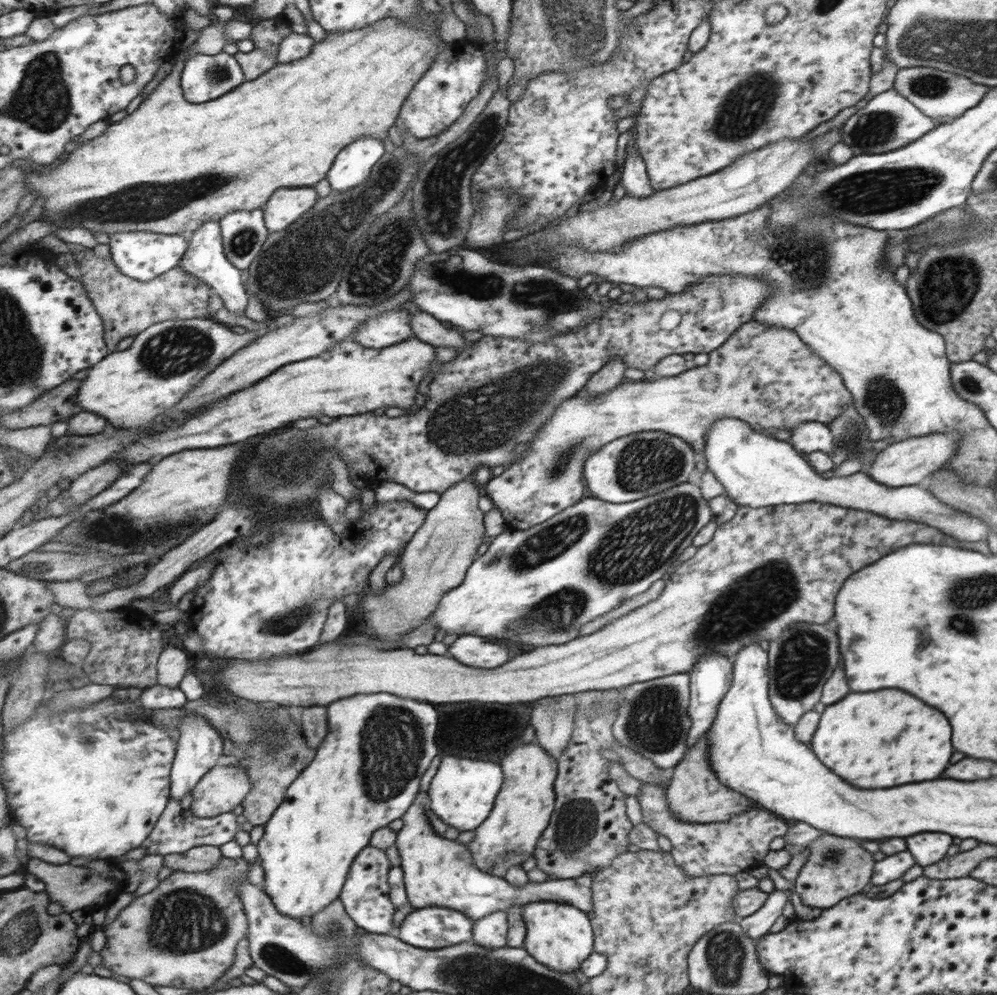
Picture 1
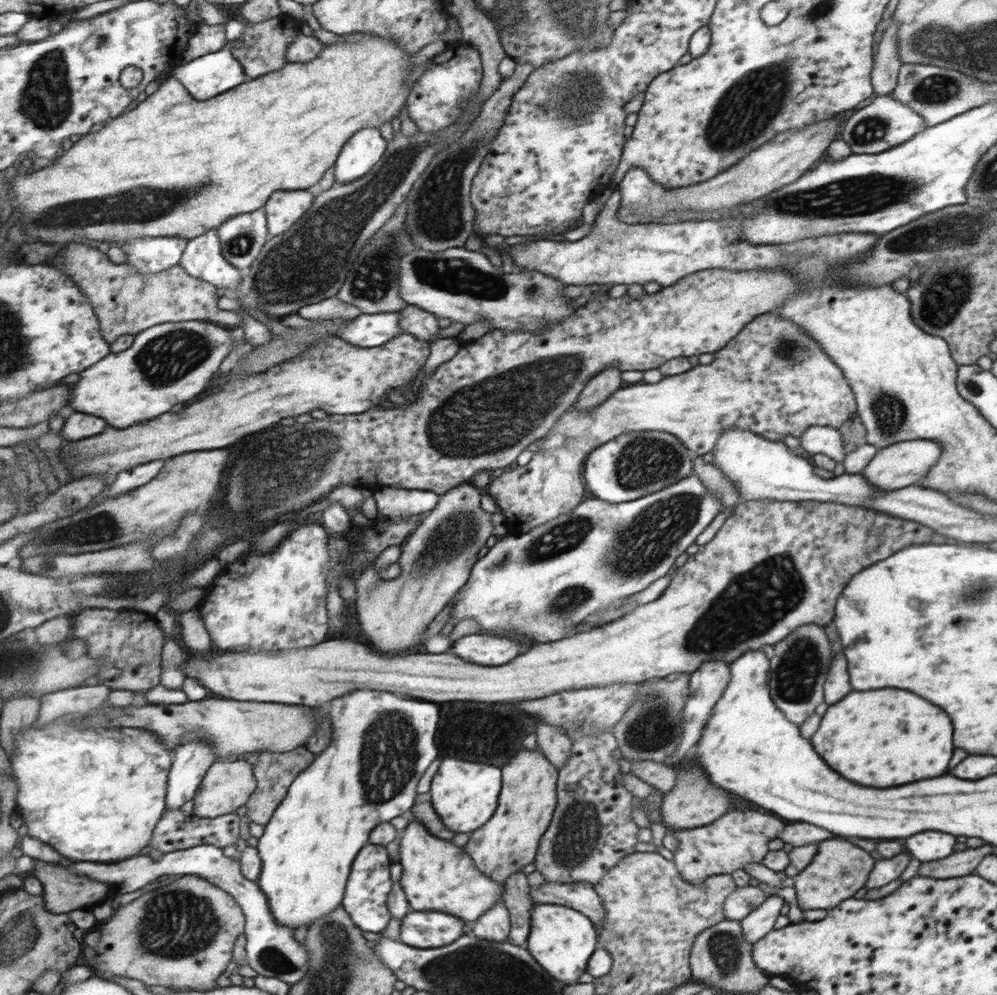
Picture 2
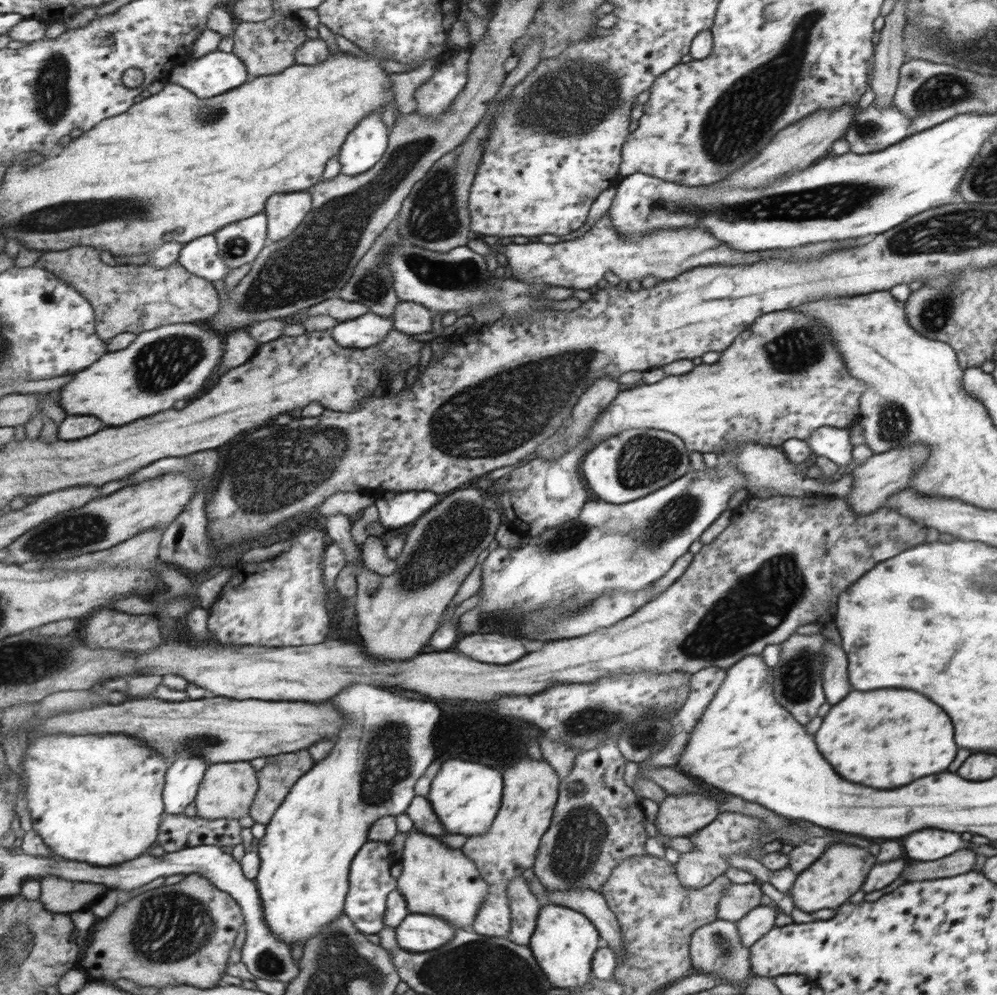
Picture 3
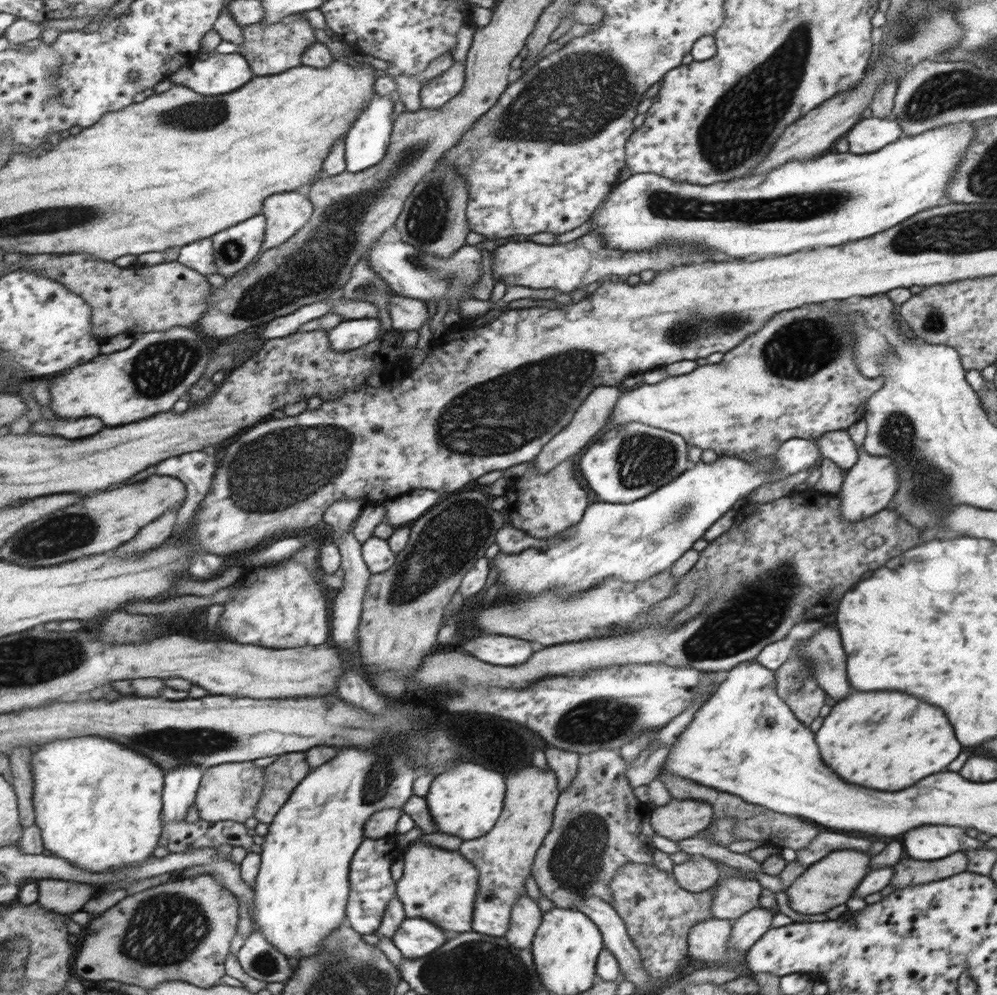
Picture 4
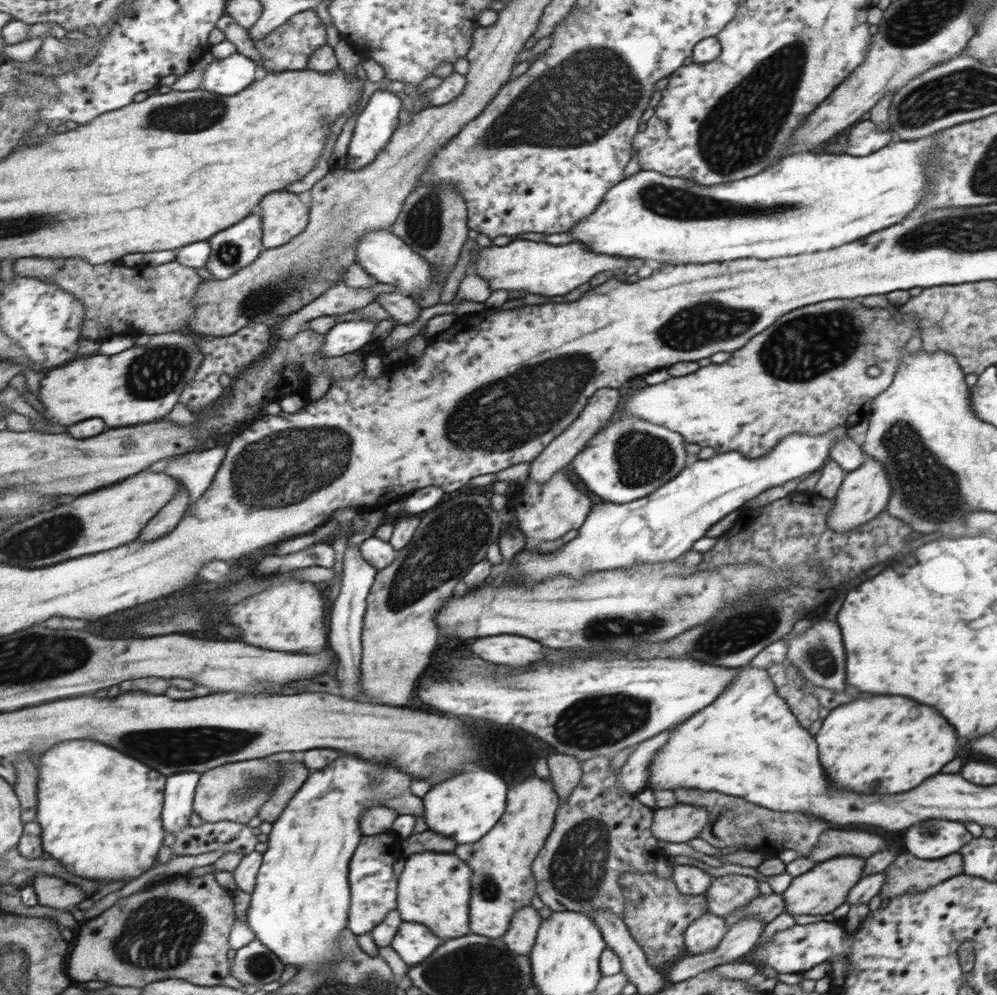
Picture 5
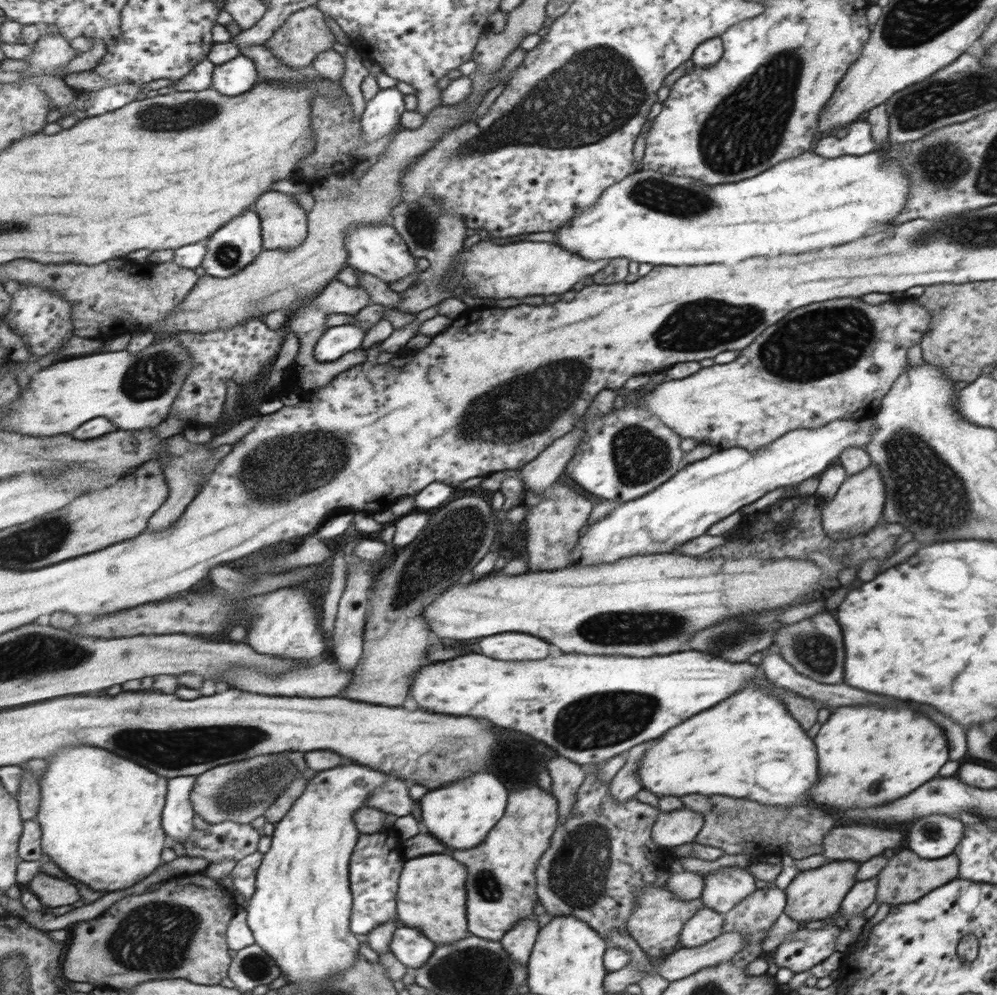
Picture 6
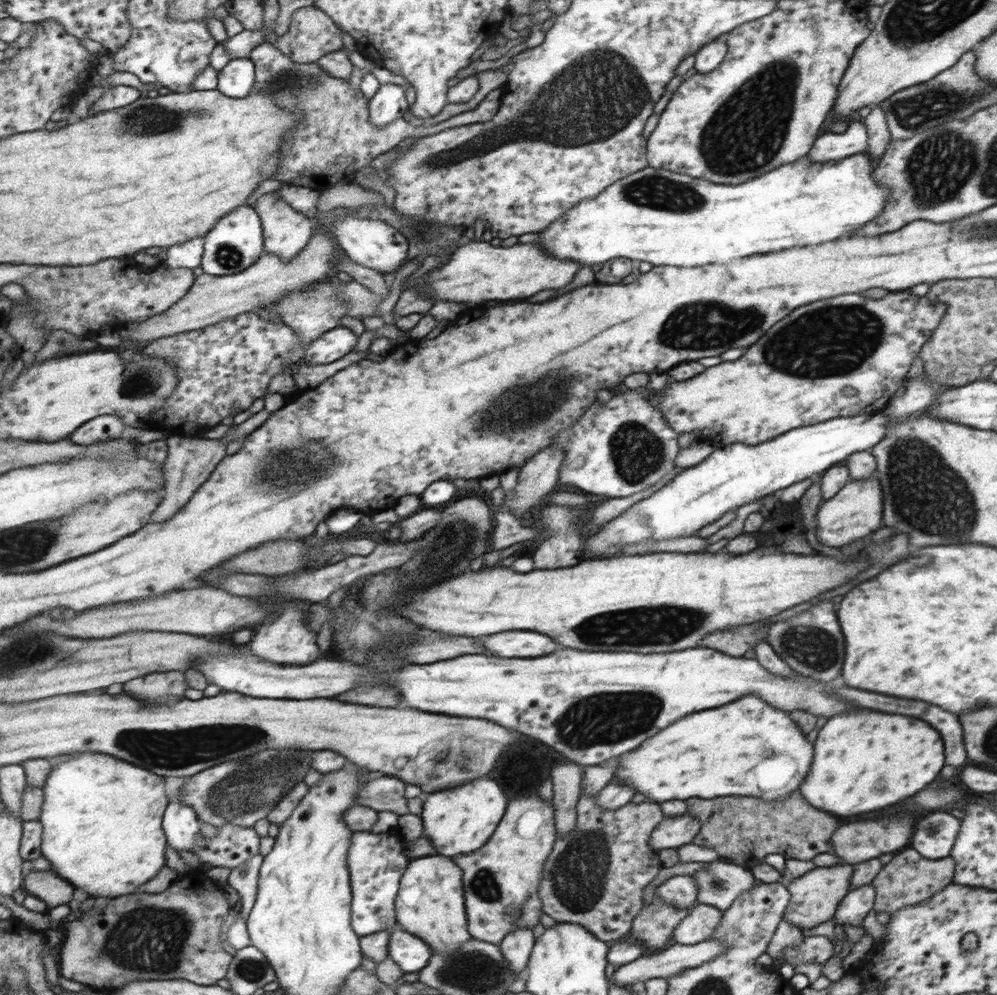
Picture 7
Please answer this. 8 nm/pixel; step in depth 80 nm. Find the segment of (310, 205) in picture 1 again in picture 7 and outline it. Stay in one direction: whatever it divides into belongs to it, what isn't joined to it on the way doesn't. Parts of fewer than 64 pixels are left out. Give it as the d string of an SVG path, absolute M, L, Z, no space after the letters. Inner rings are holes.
M276 192L262 195L254 204L254 207L264 220L265 247L268 253L274 253L283 258L283 261L297 259L298 255L305 250L316 235L316 222L311 216L295 209L285 198Z

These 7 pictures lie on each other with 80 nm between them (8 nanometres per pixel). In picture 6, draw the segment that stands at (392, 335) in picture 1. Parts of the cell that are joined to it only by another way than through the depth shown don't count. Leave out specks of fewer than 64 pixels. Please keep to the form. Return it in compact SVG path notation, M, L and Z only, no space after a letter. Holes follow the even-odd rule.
M344 324L330 328L326 335L320 339L317 346L317 360L322 363L334 362L348 352L361 348L366 337L366 326L358 328L354 324Z

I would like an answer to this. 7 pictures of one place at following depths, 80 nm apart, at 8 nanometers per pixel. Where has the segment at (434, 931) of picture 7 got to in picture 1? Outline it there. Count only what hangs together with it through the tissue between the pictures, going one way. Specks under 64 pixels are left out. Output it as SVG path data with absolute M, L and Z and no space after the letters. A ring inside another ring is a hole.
M422 792L422 796L418 796L418 804L414 804L414 808L410 808L410 816L401 817L403 825L397 832L397 840L395 841L398 853L400 853L401 865L399 867L403 870L408 900L414 908L426 908L426 906L453 908L453 910L465 913L473 922L499 911L508 914L509 908L515 904L525 905L538 901L558 901L559 903L571 904L586 914L594 910L591 891L592 876L580 875L575 879L554 878L543 883L528 882L522 887L515 887L504 877L494 876L480 870L475 865L467 844L458 844L456 840L450 841L442 837L429 821L424 802L426 802L426 792Z

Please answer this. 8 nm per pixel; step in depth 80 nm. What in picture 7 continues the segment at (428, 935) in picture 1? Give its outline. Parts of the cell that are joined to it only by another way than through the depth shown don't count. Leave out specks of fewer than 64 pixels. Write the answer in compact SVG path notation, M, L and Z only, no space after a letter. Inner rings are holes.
M396 927L389 938L389 955L405 973L422 971L433 956L430 945L422 937Z

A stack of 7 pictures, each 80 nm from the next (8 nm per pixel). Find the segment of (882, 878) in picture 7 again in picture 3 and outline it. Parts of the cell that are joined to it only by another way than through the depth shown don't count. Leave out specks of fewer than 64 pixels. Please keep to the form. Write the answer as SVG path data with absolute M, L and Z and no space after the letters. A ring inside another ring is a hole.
M970 850L956 852L946 860L932 860L932 862L918 862L906 868L904 876L906 882L919 880L934 880L940 877L958 876L973 870L976 864L976 854Z

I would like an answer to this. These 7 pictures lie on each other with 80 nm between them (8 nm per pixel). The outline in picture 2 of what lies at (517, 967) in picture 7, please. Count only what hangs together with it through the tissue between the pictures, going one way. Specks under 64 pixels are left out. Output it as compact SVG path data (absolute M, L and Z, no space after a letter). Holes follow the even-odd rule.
M521 870L504 880L505 896L502 900L509 909L512 933L507 941L510 944L524 946L528 942L528 932L533 926L533 908L536 902L531 899L528 875Z

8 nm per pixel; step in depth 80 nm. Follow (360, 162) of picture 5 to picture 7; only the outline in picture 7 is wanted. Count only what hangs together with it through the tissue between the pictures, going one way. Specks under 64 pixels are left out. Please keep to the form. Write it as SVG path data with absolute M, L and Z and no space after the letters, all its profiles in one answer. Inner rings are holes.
M387 83L380 85L378 92L371 99L370 121L377 126L386 126L396 119L402 118L402 114L408 108L404 85Z

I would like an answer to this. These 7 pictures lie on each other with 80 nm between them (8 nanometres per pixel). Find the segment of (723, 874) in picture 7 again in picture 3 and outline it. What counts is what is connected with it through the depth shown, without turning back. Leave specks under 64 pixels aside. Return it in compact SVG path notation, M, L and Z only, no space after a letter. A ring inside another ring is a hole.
M758 882L731 883L729 890L722 895L717 919L736 923L745 918L753 911L753 908L761 905L763 892L760 887L761 884Z

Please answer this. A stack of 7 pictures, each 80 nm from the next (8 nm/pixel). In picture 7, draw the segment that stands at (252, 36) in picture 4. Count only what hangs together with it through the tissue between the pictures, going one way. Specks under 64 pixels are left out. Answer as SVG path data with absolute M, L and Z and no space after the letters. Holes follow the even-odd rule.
M316 4L309 7L302 7L294 12L291 20L289 31L277 37L276 44L288 55L292 56L294 60L302 64L310 64L319 62L331 52L336 52L344 48L344 29L341 28L327 12L324 12Z

